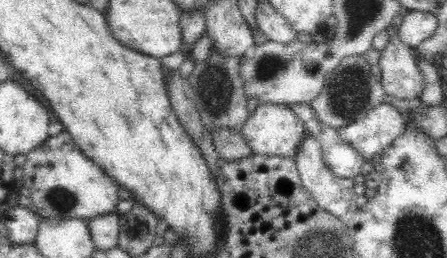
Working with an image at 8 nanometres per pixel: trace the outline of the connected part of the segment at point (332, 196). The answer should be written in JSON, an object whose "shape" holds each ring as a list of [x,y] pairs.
{"shape":[[[309,134],[303,136],[294,156],[302,186],[313,196],[321,208],[333,216],[343,216],[352,198],[353,180],[340,180],[324,164],[319,142]]]}

